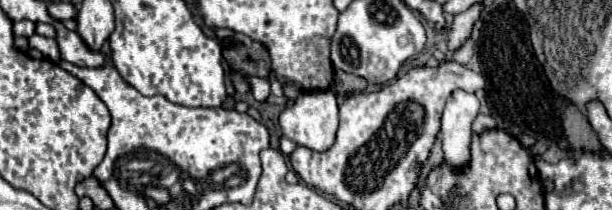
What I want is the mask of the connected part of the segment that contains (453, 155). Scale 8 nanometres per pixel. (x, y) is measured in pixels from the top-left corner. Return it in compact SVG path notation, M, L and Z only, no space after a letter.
M456 90L446 102L442 114L442 152L444 164L452 170L464 170L470 164L472 122L478 108L478 98L462 90Z

